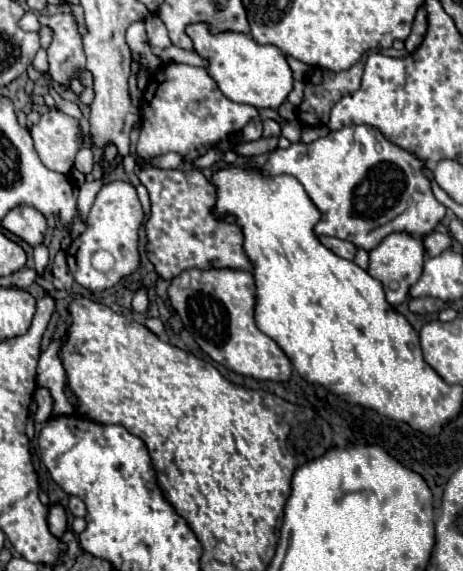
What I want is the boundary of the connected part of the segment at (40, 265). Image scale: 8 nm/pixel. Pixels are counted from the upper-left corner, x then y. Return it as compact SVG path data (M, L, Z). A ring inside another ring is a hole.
M42 243L33 250L35 270L39 275L43 275L49 262L48 248Z

